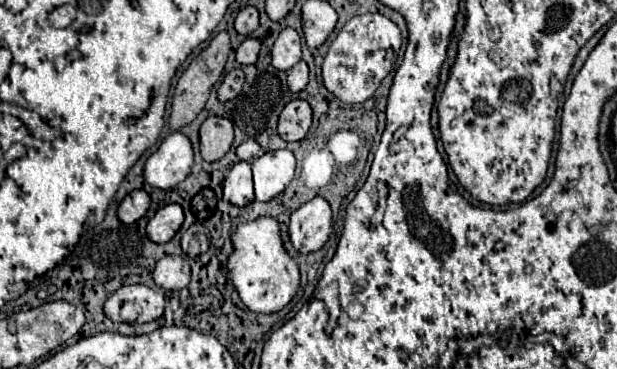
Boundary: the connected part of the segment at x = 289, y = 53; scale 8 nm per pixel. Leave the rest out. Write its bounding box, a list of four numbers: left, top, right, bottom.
[271,29,301,71]

